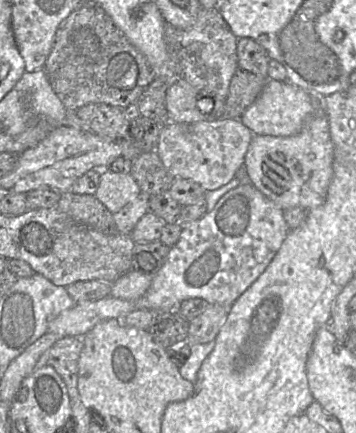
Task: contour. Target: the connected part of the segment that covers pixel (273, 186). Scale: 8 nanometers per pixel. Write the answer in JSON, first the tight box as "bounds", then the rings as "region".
{"bounds":[243,97,334,211],"region":[[[318,97],[314,112],[299,133],[289,137],[254,135],[245,156],[243,168],[249,183],[282,210],[299,207],[308,211],[324,203],[334,174],[333,161],[333,143],[329,132],[328,116],[323,97]]]}

